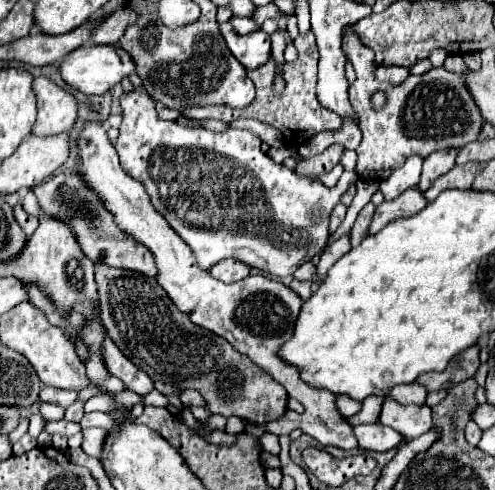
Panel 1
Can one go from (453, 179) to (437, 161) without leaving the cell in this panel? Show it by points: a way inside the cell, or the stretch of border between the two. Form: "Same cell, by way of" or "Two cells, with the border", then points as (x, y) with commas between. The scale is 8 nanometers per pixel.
Two cells, with the border (424, 191), (428, 190), (440, 176), (443, 176), (457, 165)

